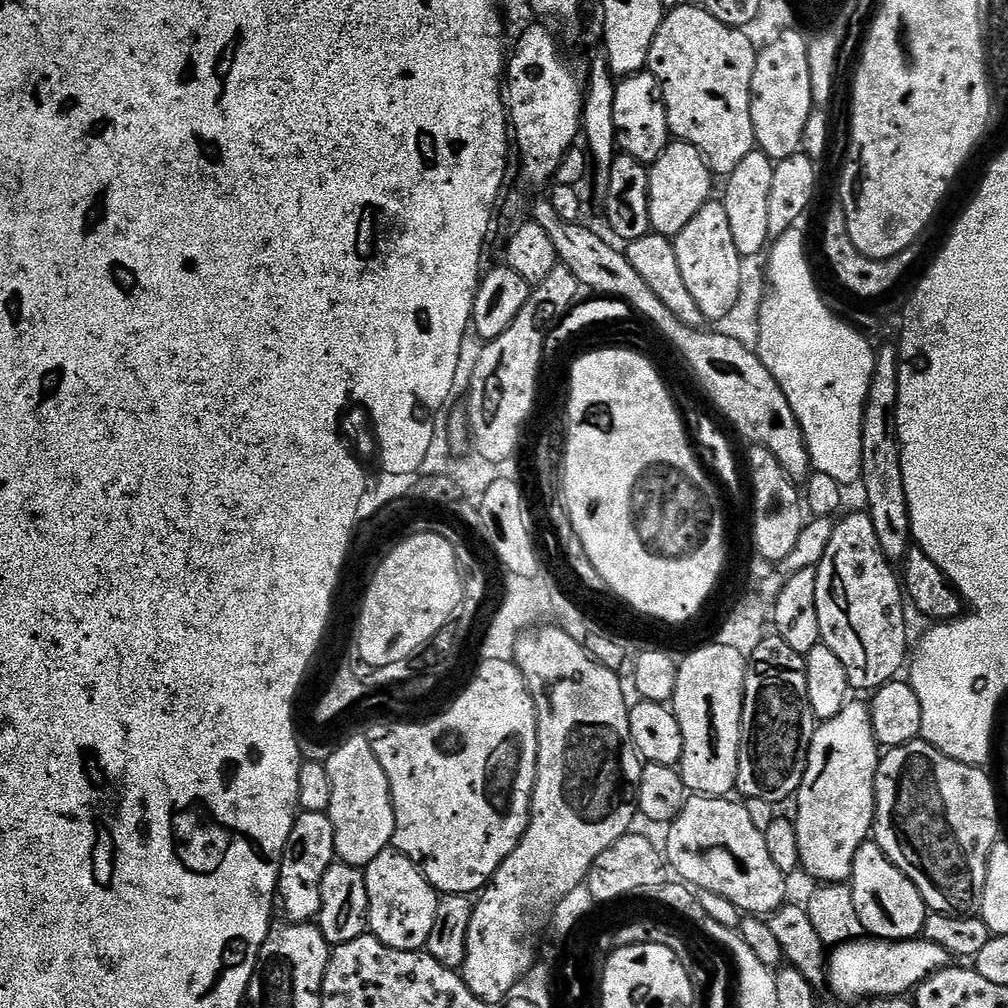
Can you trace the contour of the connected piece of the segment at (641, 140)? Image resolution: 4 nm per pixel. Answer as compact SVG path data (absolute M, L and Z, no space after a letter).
M645 70L635 76L625 76L616 85L614 94L614 130L617 131L616 146L623 155L638 158L651 166L666 150L670 143L668 115L664 109L664 95L660 83L652 73Z

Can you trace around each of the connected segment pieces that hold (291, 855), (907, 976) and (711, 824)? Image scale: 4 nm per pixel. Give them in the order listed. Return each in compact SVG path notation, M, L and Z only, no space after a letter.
M301 811L290 830L290 838L286 838L278 885L279 903L284 903L284 912L288 915L285 917L291 923L307 924L319 917L322 906L322 878L335 860L334 826L328 813Z
M859 938L855 940L846 941L844 944L837 944L831 949L830 955L826 960L826 984L827 987L832 987L832 992L840 1000L860 1000L863 996L867 998L879 998L881 996L903 996L911 993L918 987L923 980L930 978L934 974L938 974L942 969L949 967L953 963L954 957L946 950L942 950L942 946L934 946L934 942L925 940L923 938L913 938L911 940L878 940L875 938Z
M689 795L684 801L682 810L667 825L668 848L666 847L666 860L677 872L684 884L696 890L710 890L740 908L741 913L749 917L768 918L773 912L783 908L787 901L786 873L778 870L770 858L770 850L766 850L766 838L754 826L750 814L746 814L743 803L735 804L732 798L718 796Z

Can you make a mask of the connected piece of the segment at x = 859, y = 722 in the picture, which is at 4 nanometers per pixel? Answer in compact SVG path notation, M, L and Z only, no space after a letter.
M850 700L832 719L817 725L807 756L806 774L794 797L800 868L821 885L843 884L851 877L854 854L869 839L876 819L876 774L880 747L873 734L872 716L864 703Z

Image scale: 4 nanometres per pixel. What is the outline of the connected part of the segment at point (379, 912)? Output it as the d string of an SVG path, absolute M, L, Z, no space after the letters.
M395 850L378 854L374 862L363 869L368 895L368 928L371 935L386 946L403 952L418 952L427 945L430 930L434 926L434 914L438 914L438 895L432 883L420 872L410 858Z

